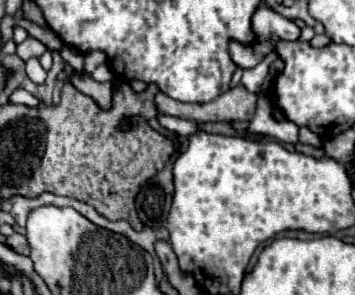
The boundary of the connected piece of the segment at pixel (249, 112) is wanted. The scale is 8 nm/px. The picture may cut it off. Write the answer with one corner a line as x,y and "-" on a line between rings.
243,86
229,88
219,98
205,104
185,104
167,98
167,94
157,92
155,104
159,112
193,120
193,122
233,122
233,120
251,120
257,106
257,94
247,92

